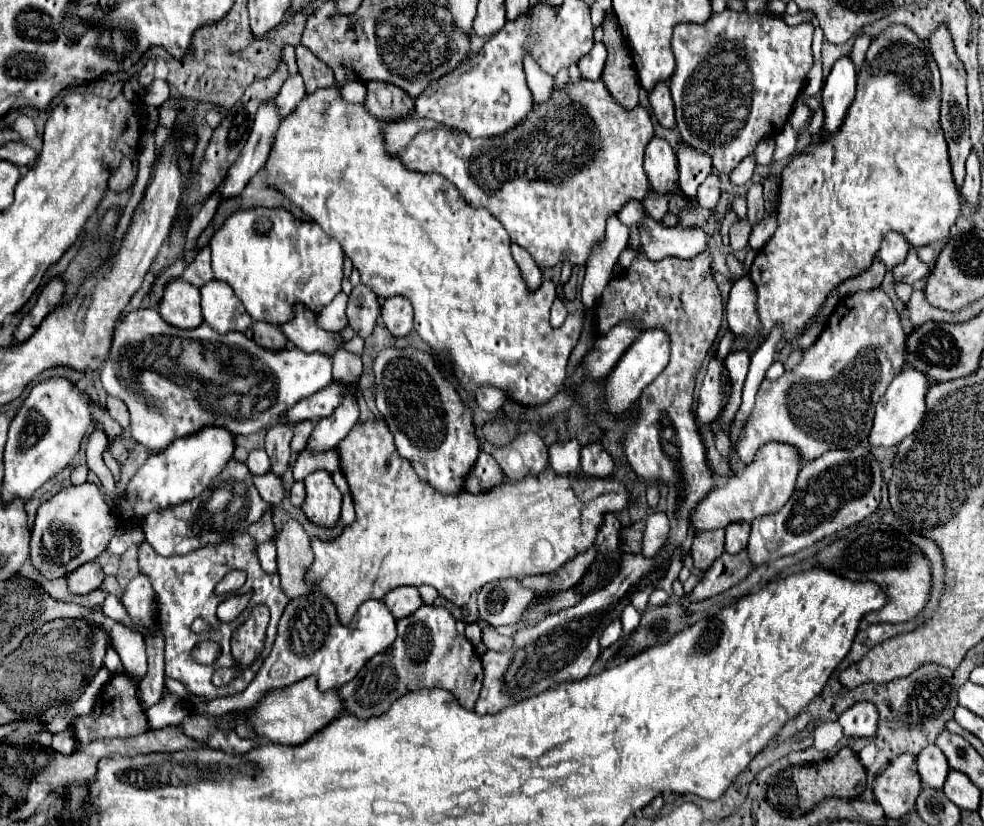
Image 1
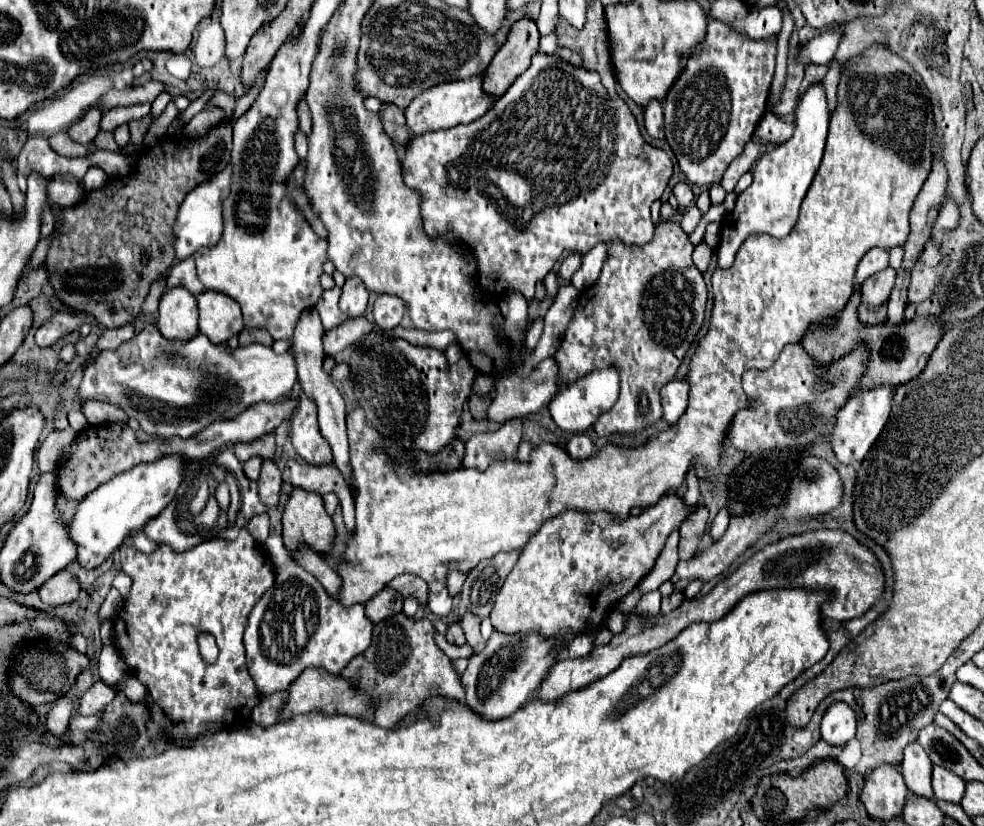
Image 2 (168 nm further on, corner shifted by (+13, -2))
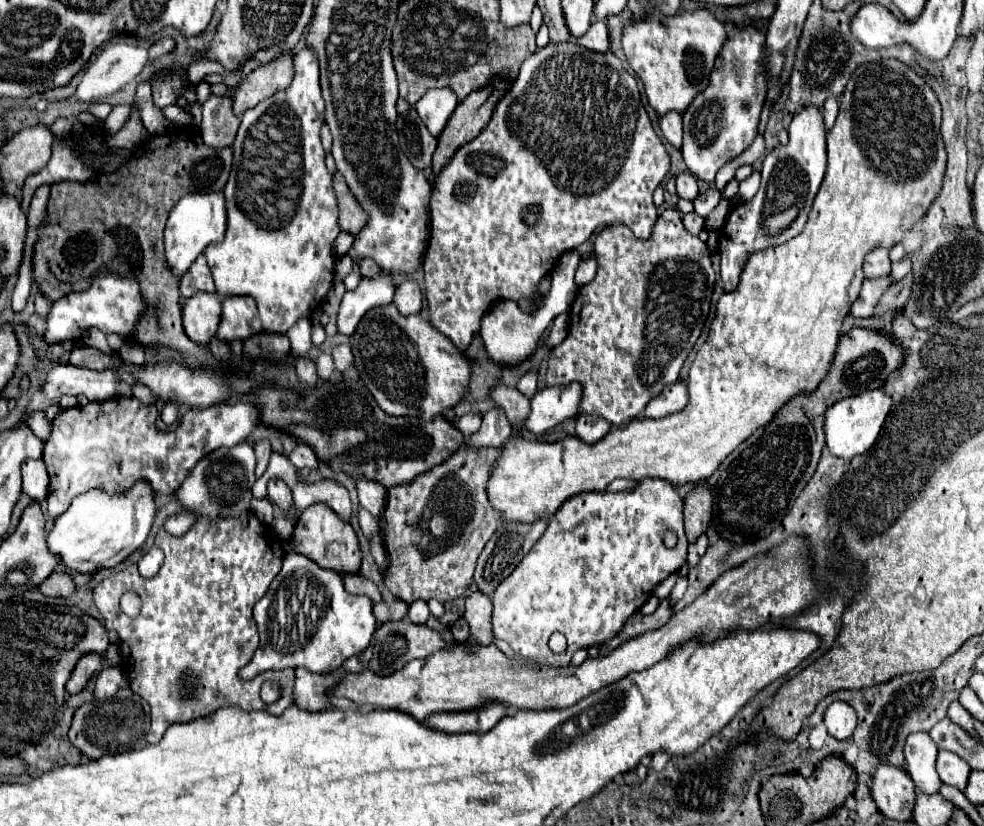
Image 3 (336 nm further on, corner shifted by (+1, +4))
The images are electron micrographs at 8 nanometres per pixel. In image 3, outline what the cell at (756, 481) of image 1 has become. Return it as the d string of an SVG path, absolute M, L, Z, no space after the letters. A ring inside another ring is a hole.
M642 480L634 492L584 492L572 496L558 508L542 538L524 556L516 570L496 588L492 596L494 636L506 640L524 660L534 660L540 666L566 666L576 650L600 646L616 636L626 620L650 598L652 588L686 562L688 545L683 499L668 480ZM668 530L678 536L674 548L664 544L664 534ZM554 632L562 632L568 640L566 650L560 654L548 648L548 638Z

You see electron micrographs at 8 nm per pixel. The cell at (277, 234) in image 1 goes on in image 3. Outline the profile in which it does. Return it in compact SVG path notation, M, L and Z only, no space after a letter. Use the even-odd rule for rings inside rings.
M304 48L294 58L294 80L288 90L276 92L268 100L242 114L242 124L234 140L234 164L224 186L228 228L220 244L210 244L204 254L220 296L252 296L258 304L266 332L286 334L300 318L310 316L326 298L334 282L334 240L340 234L338 206L332 190L332 176L324 164L320 126L324 122L324 100L318 82L318 64L312 48Z

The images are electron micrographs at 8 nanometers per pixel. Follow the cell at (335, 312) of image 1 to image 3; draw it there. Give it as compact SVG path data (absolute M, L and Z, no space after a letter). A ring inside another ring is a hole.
M390 274L376 276L372 280L362 278L356 290L348 290L338 310L338 332L352 334L356 324L364 318L364 312L392 302L394 284Z

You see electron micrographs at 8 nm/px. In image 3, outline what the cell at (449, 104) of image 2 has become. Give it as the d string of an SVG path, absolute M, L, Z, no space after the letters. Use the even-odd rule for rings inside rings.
M452 88L430 90L416 102L416 110L434 138L442 134L456 106L458 106L458 96L456 92L452 92Z

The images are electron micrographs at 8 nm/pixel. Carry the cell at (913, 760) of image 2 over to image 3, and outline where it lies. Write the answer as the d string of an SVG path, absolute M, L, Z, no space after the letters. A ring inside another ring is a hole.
M918 732L908 736L906 746L906 764L908 764L908 774L914 780L916 788L922 790L924 794L936 794L942 786L940 776L936 772L936 754L938 748L930 734Z

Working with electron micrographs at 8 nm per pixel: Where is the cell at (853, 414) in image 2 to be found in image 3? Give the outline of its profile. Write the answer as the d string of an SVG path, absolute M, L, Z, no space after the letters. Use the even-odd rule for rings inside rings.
M882 388L868 390L868 392L862 392L862 394L856 394L832 404L826 412L826 422L824 422L826 446L830 448L830 452L838 458L852 460L852 456L858 456L870 450L884 426L890 406L892 406L892 398Z

